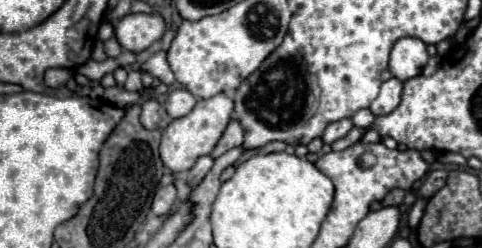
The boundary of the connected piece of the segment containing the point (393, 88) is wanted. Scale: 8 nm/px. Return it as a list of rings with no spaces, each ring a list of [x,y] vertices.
[[[390,78],[388,82],[382,82],[378,98],[370,104],[370,110],[374,116],[384,116],[390,114],[398,104],[400,104],[400,94],[402,94],[402,82],[396,78]]]

